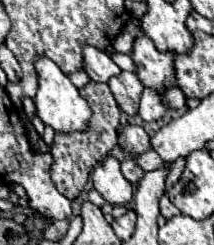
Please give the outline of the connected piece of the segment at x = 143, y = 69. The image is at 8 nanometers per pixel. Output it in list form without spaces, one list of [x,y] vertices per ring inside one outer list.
[[[139,36],[131,54],[137,66],[137,78],[143,86],[165,92],[175,84],[175,66],[173,54],[161,54],[149,36]]]

